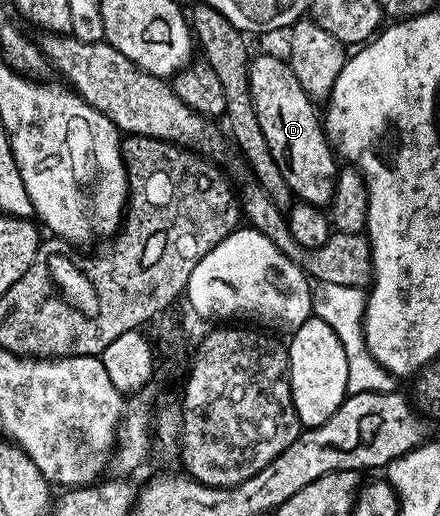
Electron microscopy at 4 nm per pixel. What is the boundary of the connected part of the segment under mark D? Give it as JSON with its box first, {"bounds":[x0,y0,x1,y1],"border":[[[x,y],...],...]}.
{"bounds":[249,56,336,209],"border":[[[259,56],[249,64],[249,90],[253,98],[253,108],[257,110],[257,122],[261,122],[261,130],[265,130],[265,142],[269,142],[269,150],[273,150],[273,158],[277,162],[285,182],[289,182],[292,193],[304,204],[326,209],[335,196],[336,153],[327,138],[324,121],[315,113],[316,101],[301,90],[301,82],[297,82],[297,74],[293,74],[290,63],[279,56]]]}

